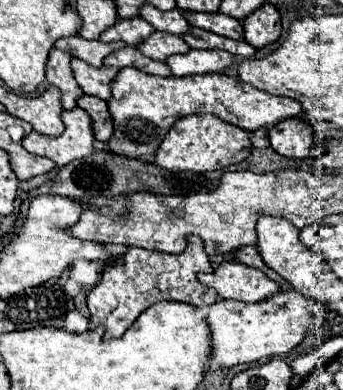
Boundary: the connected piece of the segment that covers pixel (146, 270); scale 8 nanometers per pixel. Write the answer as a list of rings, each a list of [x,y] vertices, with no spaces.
[[[187,236],[187,248],[181,254],[165,254],[165,252],[151,252],[143,248],[129,246],[123,256],[113,260],[103,268],[101,282],[91,290],[87,296],[87,306],[91,312],[89,326],[105,328],[107,338],[121,336],[135,320],[137,316],[161,300],[179,300],[179,302],[193,302],[191,294],[195,288],[201,288],[201,282],[197,280],[200,272],[209,273],[212,268],[203,240],[199,236]]]

